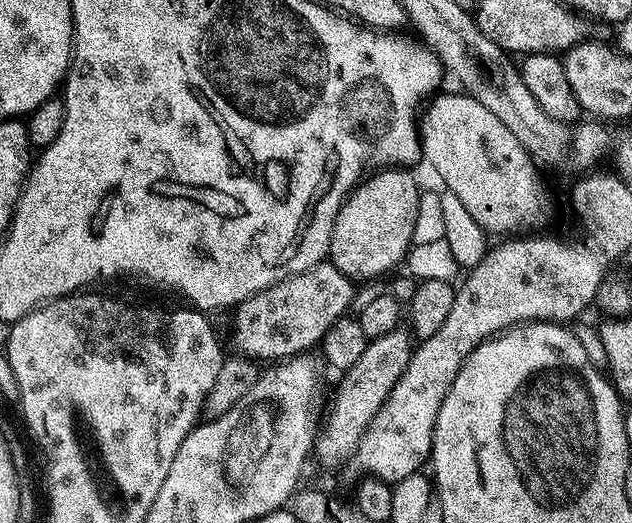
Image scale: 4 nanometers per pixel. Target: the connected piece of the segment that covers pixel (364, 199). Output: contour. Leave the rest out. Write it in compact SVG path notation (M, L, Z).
M402 166L371 171L355 184L338 208L330 235L328 260L349 280L374 280L385 272L393 273L393 268L405 261L413 245L412 230L420 193L420 186L410 172L413 171Z

